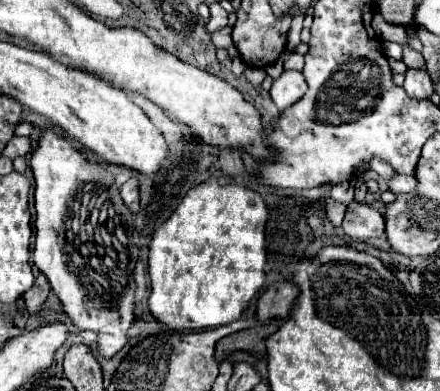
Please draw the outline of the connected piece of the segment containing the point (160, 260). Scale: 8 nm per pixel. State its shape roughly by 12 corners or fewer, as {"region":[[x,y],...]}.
{"region":[[232,177],[152,235],[152,315],[232,323],[264,285],[268,205]]}

